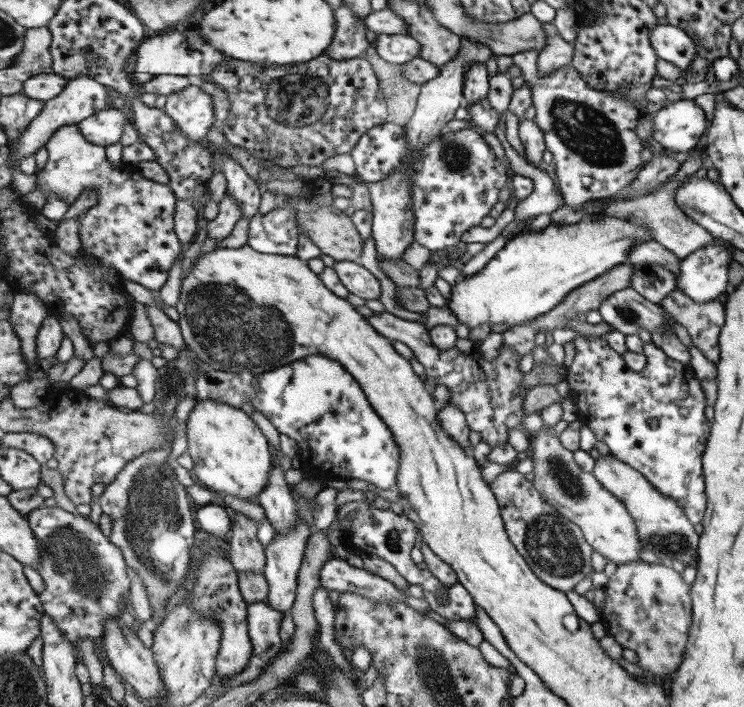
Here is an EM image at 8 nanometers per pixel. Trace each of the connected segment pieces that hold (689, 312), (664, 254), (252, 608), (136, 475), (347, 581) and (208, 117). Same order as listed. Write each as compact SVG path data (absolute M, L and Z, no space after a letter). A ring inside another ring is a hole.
M673 289L659 303L671 318L685 327L692 345L711 363L719 359L717 335L725 321L725 306L718 300L695 304L683 292Z
M654 240L647 242L639 242L631 248L631 252L627 252L627 262L633 263L655 263L663 267L667 267L673 277L679 275L679 258L667 248L663 248L661 244Z
M266 599L248 605L248 614L251 642L254 646L249 665L233 677L217 677L223 688L231 689L255 681L269 662L285 648L281 638L281 625L287 613L271 608Z
M170 445L157 451L143 453L141 457L125 466L115 480L105 486L100 496L100 506L103 506L104 514L108 515L114 523L110 540L123 549L127 564L139 571L139 575L143 577L143 583L147 585L149 603L153 609L150 623L153 631L157 631L159 625L165 621L168 615L165 610L169 602L168 598L178 590L182 578L187 576L189 562L191 562L189 550L197 537L185 486L177 480L173 472L175 464L167 463L169 454L171 454ZM176 527L181 530L181 562L170 566L148 557L153 540L159 541L167 534L167 529Z
M331 558L322 568L320 581L327 592L359 593L381 603L406 602L405 592L381 576Z
M191 85L167 97L164 110L183 129L187 140L203 140L210 136L212 127L219 129L215 118L215 101L201 86Z

